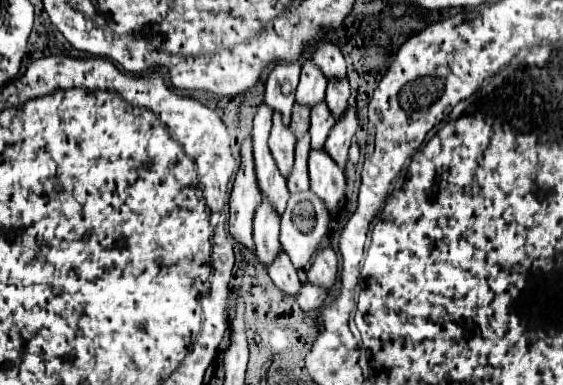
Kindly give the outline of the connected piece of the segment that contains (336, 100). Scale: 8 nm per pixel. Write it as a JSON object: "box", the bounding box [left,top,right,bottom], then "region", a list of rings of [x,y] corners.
{"box":[326,80,350,120],"region":[[[332,80],[332,82],[328,82],[326,106],[328,106],[330,114],[332,114],[336,120],[348,110],[348,98],[350,98],[348,80]]]}

